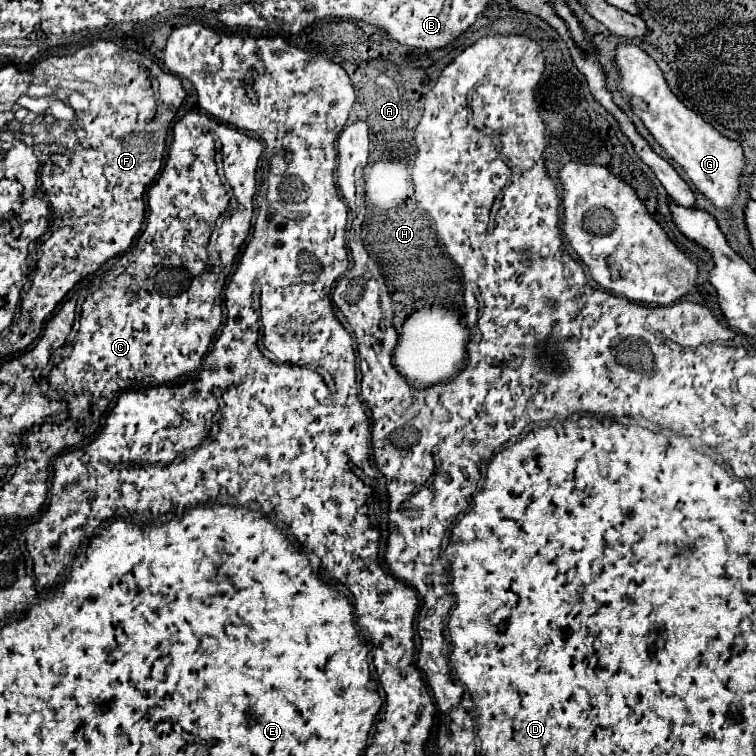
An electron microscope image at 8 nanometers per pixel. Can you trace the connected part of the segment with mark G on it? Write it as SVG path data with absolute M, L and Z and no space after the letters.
M635 44L617 46L615 54L617 66L621 70L621 88L631 96L631 106L635 114L643 120L655 140L665 148L665 152L687 172L691 182L697 186L705 198L709 198L717 208L729 210L733 200L739 196L739 182L743 178L747 160L743 156L743 148L739 142L717 134L709 122L705 122L699 114L689 110L667 86L663 72L657 62L643 52Z

